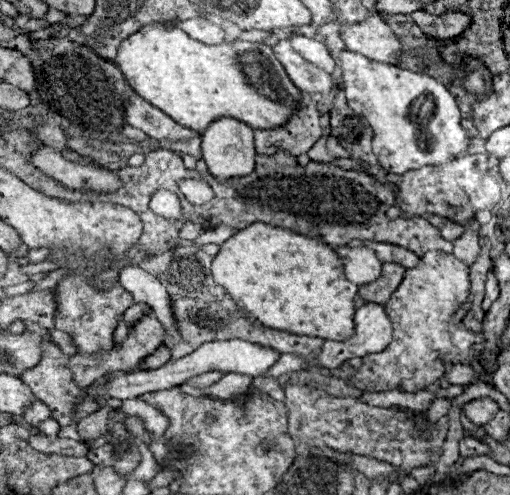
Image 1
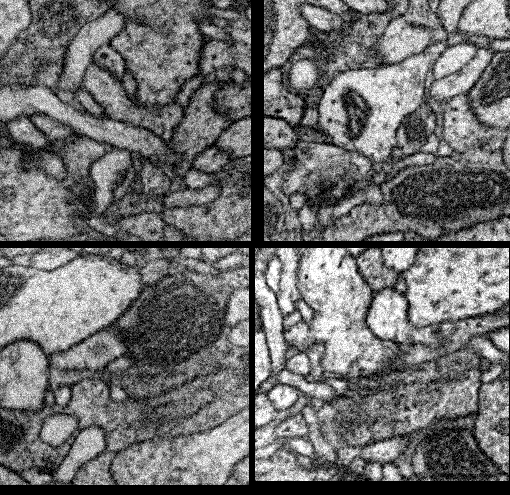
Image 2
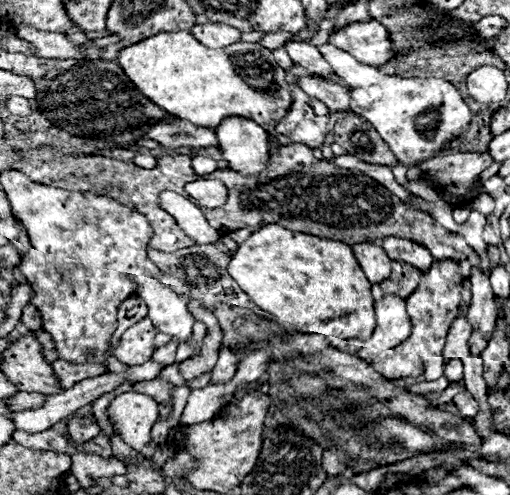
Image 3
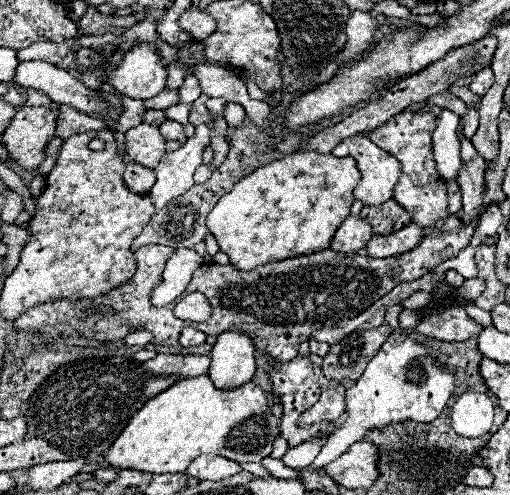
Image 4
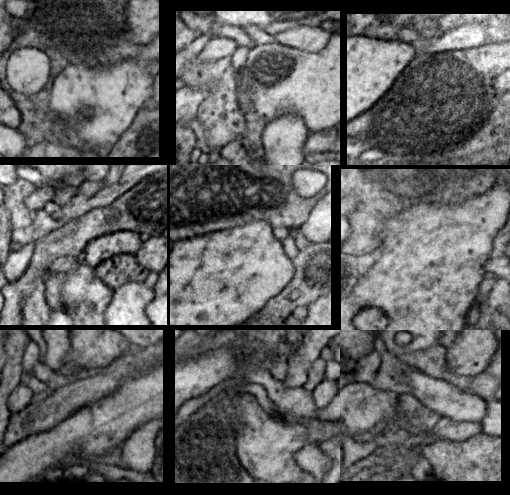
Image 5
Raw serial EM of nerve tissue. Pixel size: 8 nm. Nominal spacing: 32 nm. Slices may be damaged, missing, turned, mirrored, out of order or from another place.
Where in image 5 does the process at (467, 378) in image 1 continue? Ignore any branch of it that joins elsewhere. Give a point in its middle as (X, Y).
(31, 353)

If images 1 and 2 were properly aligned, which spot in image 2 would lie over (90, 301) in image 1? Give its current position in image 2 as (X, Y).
(159, 46)

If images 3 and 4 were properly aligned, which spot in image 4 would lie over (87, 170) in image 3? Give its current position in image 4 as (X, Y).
(82, 323)

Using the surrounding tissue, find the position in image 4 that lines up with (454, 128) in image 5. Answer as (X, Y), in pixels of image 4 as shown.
(63, 382)

